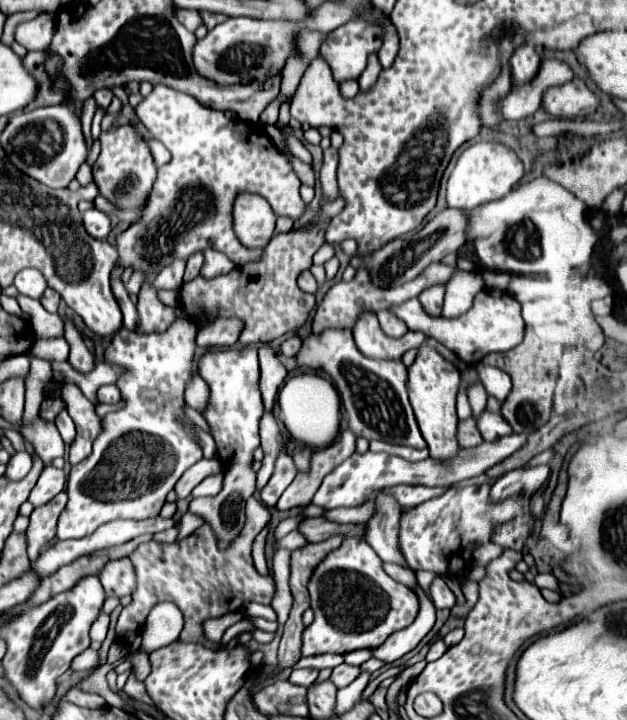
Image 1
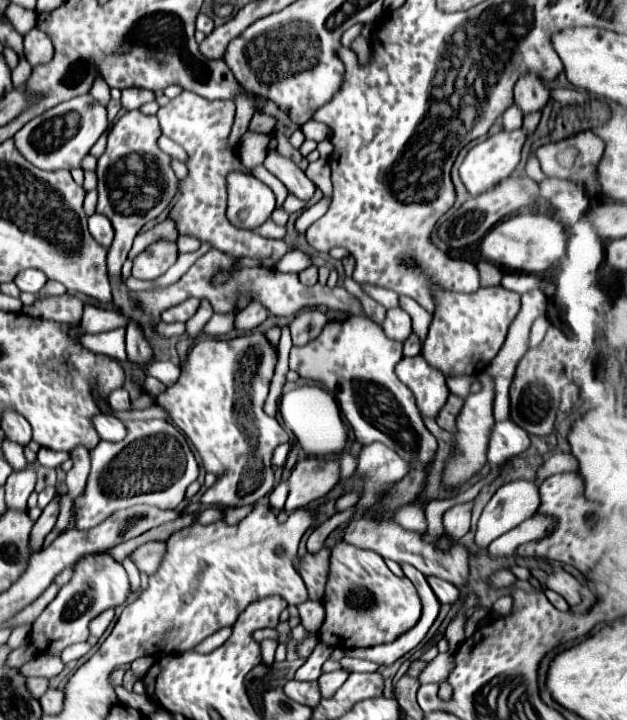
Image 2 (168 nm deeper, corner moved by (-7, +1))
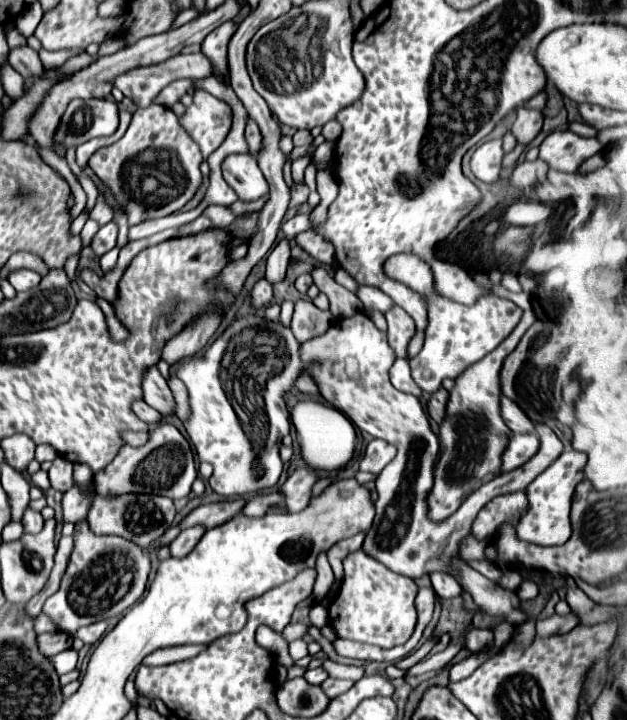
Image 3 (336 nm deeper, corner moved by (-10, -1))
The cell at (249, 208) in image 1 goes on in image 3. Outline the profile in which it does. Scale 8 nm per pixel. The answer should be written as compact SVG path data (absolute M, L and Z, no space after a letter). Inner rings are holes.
M233 153L223 161L223 177L241 201L255 201L269 193L269 185L251 153Z

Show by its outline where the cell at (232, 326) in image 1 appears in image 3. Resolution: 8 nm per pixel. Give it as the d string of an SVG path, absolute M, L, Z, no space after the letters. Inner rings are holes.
M259 279L251 291L251 297L253 297L255 309L267 307L271 303L271 297L273 297L273 285L267 279Z

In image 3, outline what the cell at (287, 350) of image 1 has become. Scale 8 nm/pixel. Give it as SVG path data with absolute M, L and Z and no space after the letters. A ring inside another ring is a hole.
M299 299L295 303L295 313L291 319L291 329L295 337L303 343L317 335L323 335L331 325L331 313L319 311L311 301Z

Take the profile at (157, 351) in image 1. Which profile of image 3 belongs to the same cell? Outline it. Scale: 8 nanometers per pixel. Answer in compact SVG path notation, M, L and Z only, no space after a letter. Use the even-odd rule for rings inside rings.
M159 423L151 429L151 439L143 447L125 445L117 453L117 457L95 475L97 493L101 495L121 495L121 493L155 493L165 495L169 499L187 497L191 491L191 483L197 477L193 465L193 453L189 441L179 433L177 427L169 423Z

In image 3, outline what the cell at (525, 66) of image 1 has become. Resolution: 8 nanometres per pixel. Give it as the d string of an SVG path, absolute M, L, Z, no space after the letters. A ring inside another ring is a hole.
M519 109L517 117L511 125L511 133L517 137L519 145L529 145L541 131L543 127L543 115L541 111L531 111L531 109Z

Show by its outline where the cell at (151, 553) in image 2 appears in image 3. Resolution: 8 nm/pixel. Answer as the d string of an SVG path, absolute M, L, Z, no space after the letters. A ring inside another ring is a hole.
M197 525L197 527L185 529L185 531L171 543L171 553L173 553L173 557L183 557L183 555L187 555L191 549L195 549L195 545L199 543L199 537L203 537L205 531L207 531L205 525Z

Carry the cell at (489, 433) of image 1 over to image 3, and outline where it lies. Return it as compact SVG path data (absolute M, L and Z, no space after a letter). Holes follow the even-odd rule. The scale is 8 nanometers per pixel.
M513 435L503 455L501 471L513 471L515 467L521 467L537 451L539 451L539 439L535 439L535 435Z

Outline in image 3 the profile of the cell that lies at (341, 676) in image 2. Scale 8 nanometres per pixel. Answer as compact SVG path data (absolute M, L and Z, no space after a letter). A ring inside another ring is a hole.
M323 659L323 669L329 673L329 677L335 679L351 679L351 681L359 681L363 677L363 667L355 667L355 665L341 665L335 663L331 659Z

